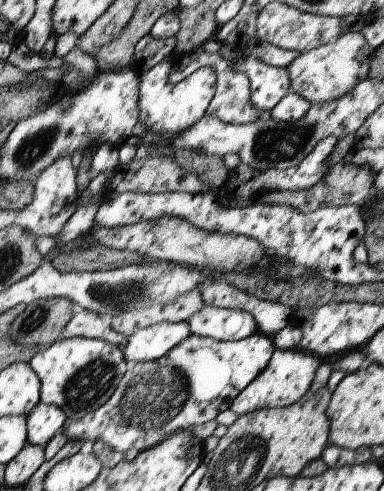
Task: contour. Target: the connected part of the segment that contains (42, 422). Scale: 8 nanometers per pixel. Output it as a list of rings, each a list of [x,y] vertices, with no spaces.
[[[39,402],[26,417],[28,443],[44,449],[63,429],[66,419],[65,413],[59,407]]]

